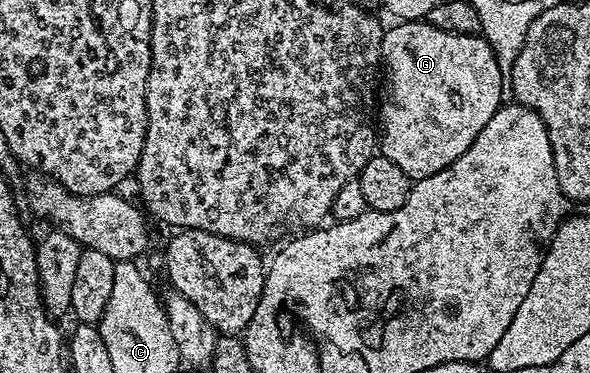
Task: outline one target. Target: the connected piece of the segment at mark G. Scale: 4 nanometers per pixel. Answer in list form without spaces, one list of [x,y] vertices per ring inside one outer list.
[[[401,20],[384,31],[381,35],[381,66],[383,77],[379,82],[379,154],[397,164],[399,168],[410,178],[416,180],[426,178],[435,172],[445,170],[455,159],[463,156],[467,148],[479,136],[479,132],[495,116],[495,112],[503,105],[501,98],[501,82],[503,86],[503,67],[497,63],[497,54],[491,48],[491,44],[476,34],[456,34],[455,32],[443,32],[424,20]]]

